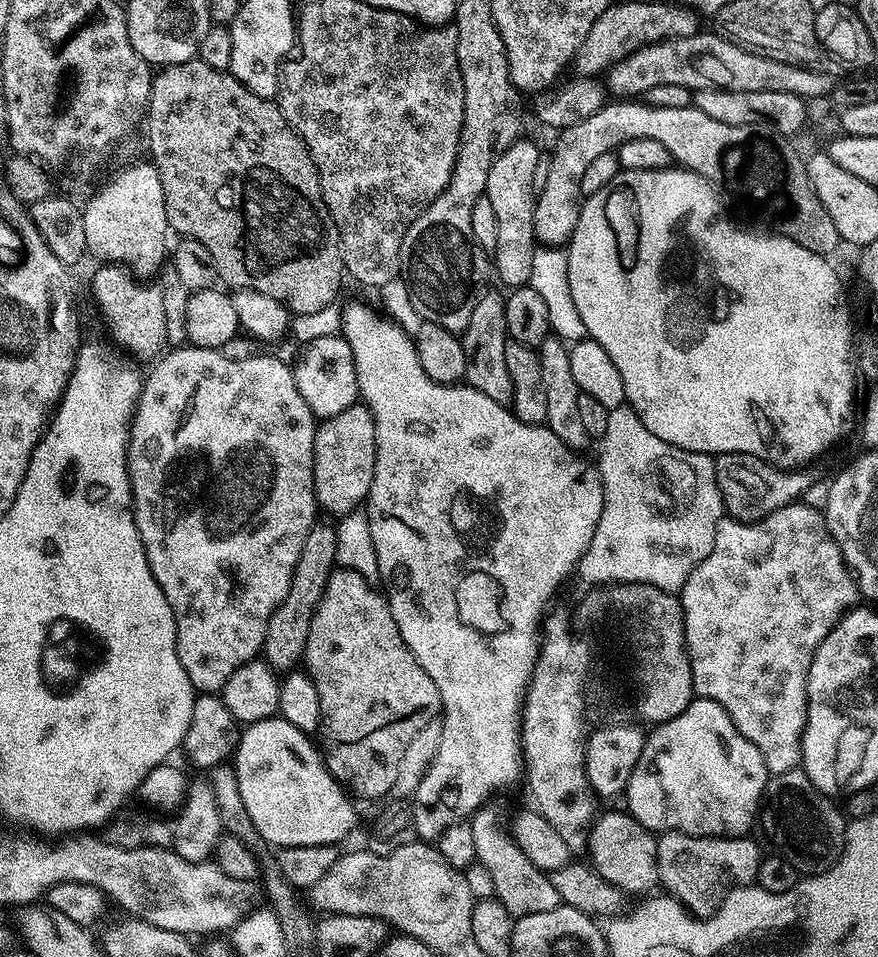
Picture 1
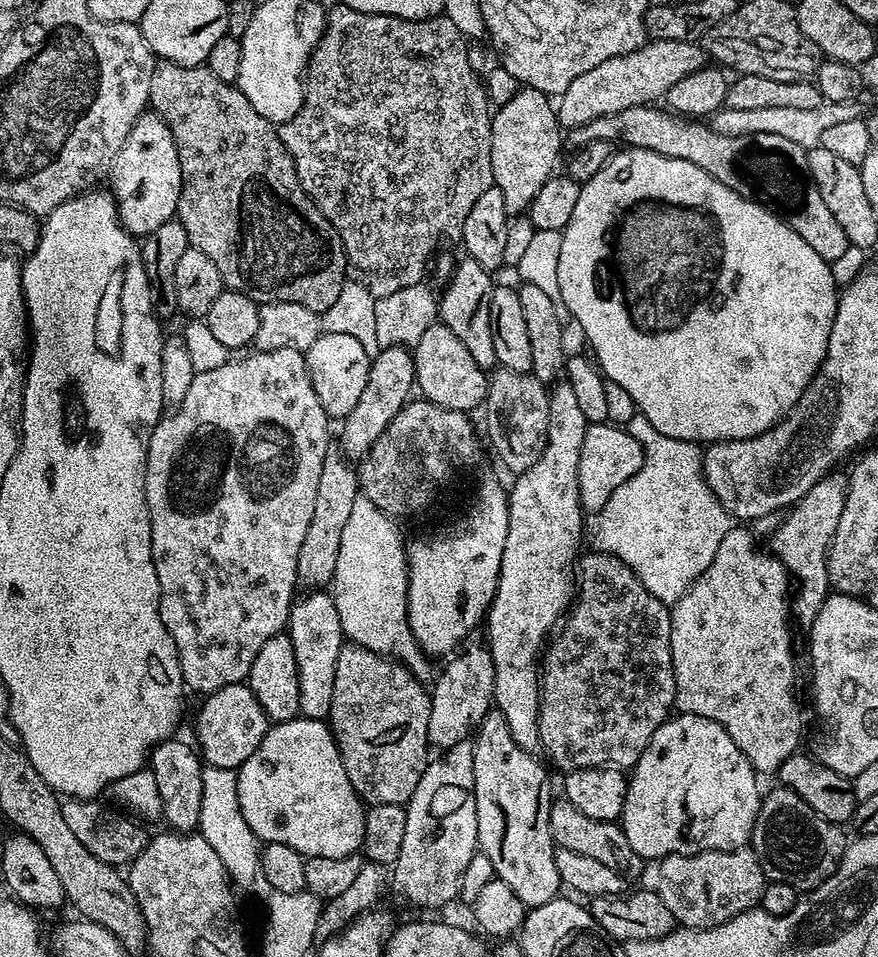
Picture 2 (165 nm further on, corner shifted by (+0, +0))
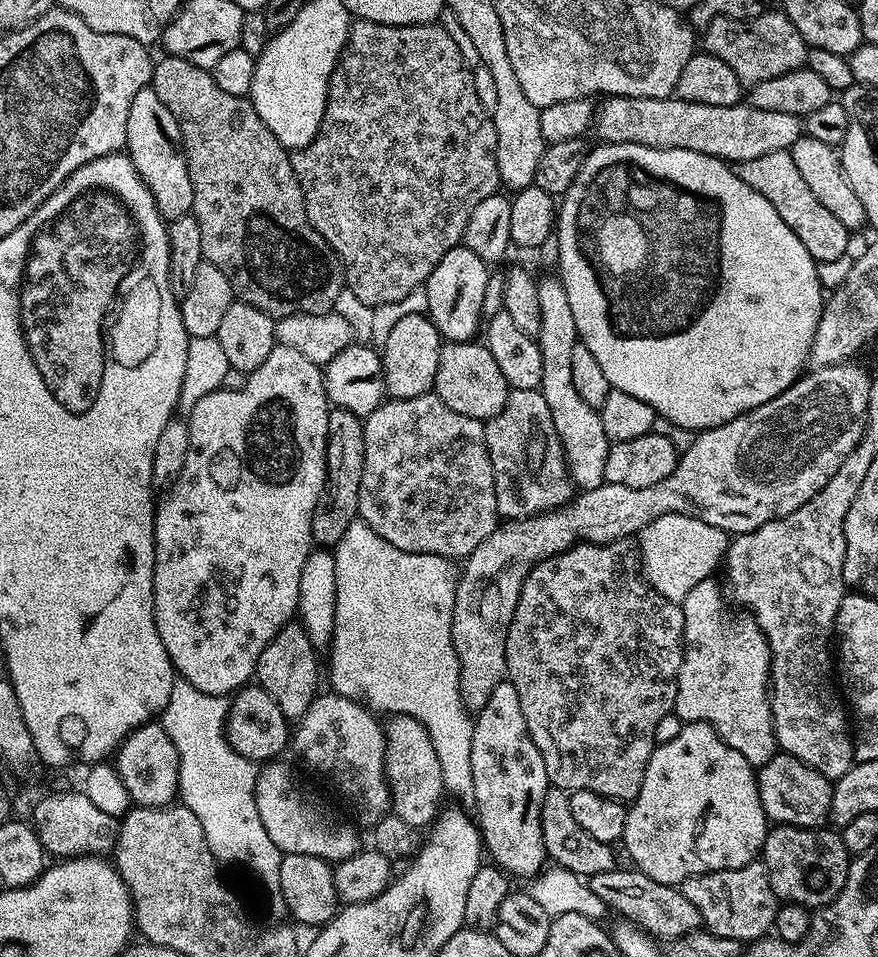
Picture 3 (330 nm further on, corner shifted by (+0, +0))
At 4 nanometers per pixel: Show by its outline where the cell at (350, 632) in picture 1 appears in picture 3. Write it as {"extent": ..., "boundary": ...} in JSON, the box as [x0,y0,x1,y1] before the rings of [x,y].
{"extent":[383,714,446,830],"boundary":[[[392,714],[387,720],[388,724],[386,722],[383,725],[384,777],[388,779],[391,811],[402,818],[402,822],[410,822],[410,826],[418,830],[427,829],[438,815],[441,807],[440,794],[444,794],[446,790],[434,742],[430,742],[430,734],[424,729],[422,722],[418,722],[413,716]]]}

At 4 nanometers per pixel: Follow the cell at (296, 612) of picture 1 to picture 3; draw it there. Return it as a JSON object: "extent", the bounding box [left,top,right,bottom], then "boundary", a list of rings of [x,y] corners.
{"extent":[312,407,364,549],"boundary":[[[333,407],[328,413],[328,445],[326,446],[326,478],[324,489],[318,498],[318,506],[314,506],[312,519],[313,545],[331,549],[346,534],[350,522],[354,522],[360,514],[358,506],[358,490],[362,486],[362,462],[364,461],[364,422],[350,410]]]}

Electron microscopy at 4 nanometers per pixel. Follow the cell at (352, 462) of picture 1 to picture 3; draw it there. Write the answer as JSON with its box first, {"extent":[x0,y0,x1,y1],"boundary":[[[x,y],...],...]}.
{"extent":[380,314,441,400],"boundary":[[[408,314],[395,323],[380,352],[380,370],[384,373],[385,393],[393,400],[429,395],[436,383],[441,343],[440,332],[427,315]]]}

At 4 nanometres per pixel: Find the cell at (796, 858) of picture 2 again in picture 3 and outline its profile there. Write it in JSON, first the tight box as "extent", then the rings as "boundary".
{"extent":[762,824,850,910],"boundary":[[[778,824],[769,827],[764,847],[762,849],[762,863],[768,871],[770,886],[774,890],[777,901],[789,904],[801,904],[804,908],[815,910],[824,905],[840,893],[842,886],[848,877],[850,854],[842,842],[840,832],[831,827],[821,826],[818,828],[799,828],[793,824]]]}

